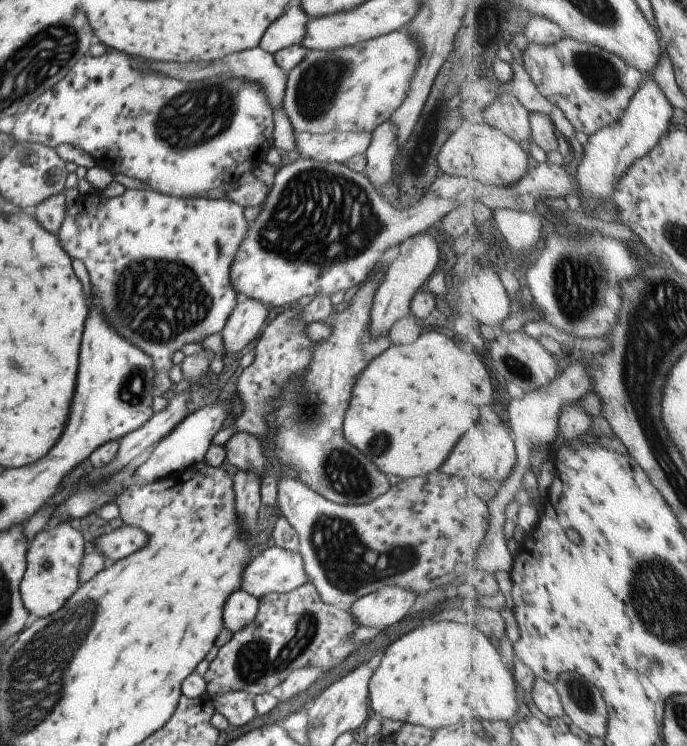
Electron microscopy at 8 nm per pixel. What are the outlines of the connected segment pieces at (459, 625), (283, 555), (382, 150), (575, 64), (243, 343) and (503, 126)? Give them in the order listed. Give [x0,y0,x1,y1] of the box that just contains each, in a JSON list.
[[369,621,518,729],[241,548,308,598],[365,121,397,191],[524,36,648,136],[220,295,270,355],[482,90,532,143]]

